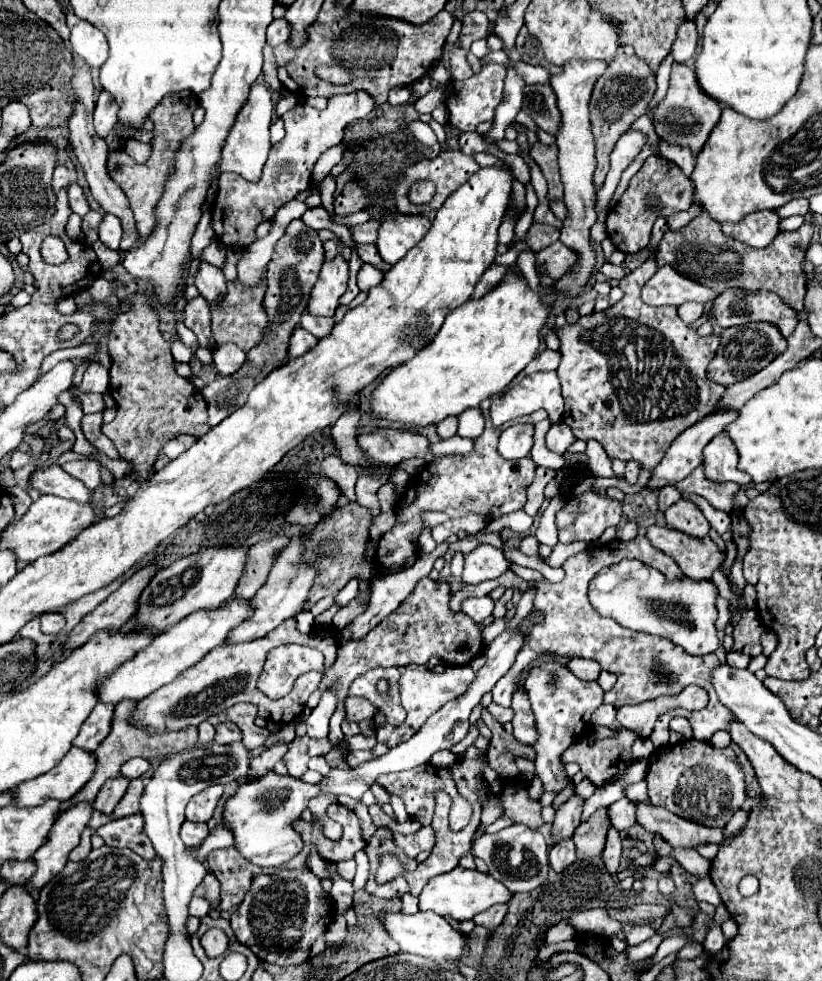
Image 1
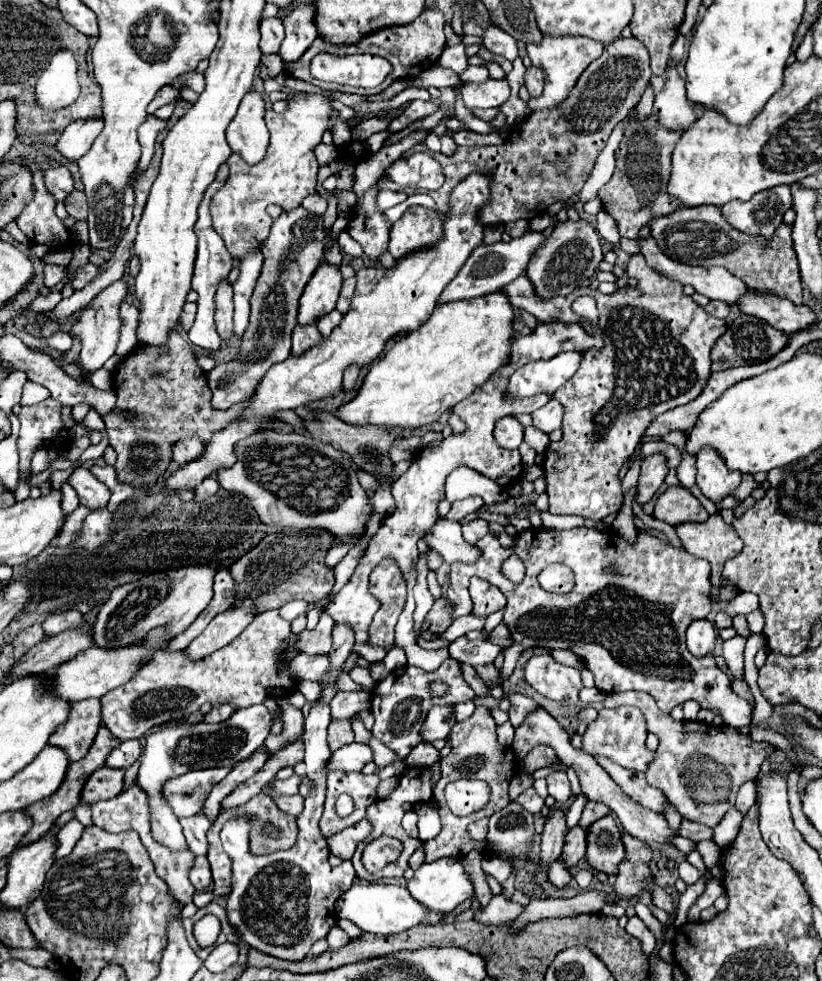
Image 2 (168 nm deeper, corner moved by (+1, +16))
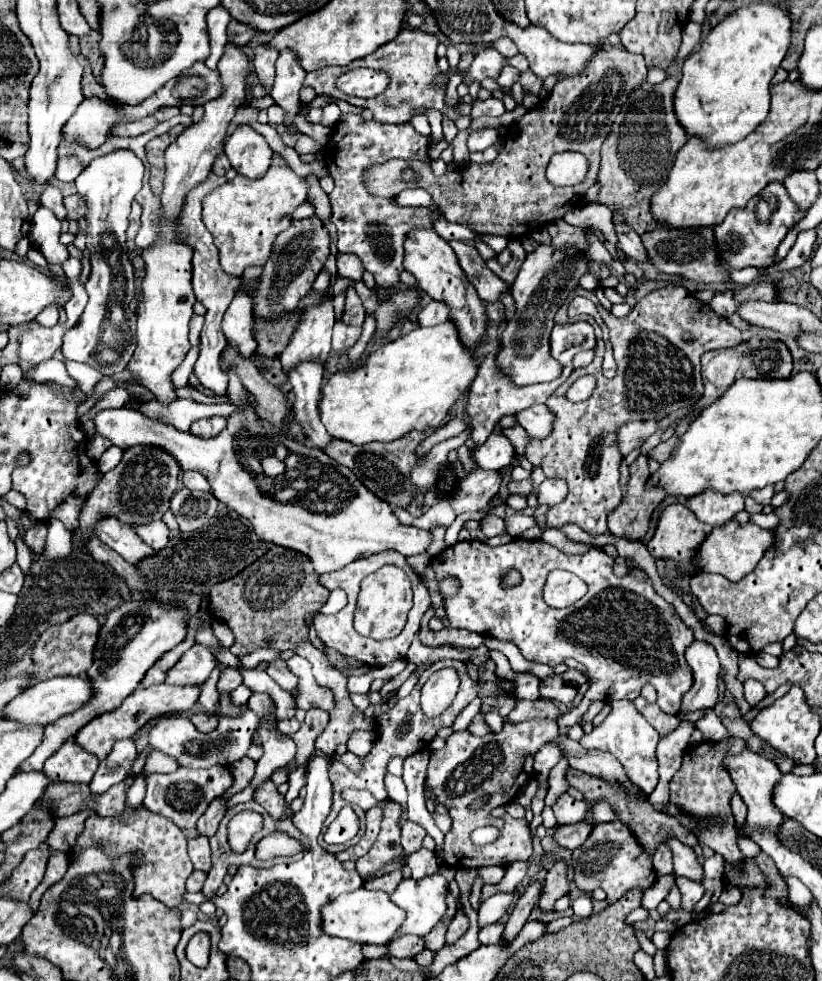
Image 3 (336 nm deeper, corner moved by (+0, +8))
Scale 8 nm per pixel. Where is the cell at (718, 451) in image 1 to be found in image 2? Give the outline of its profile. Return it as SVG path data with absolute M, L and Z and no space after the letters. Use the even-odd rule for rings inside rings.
M703 448L699 452L699 456L697 456L697 486L701 488L705 498L709 498L717 506L717 512L721 510L723 498L733 494L739 484L741 484L741 474L739 472L729 472L725 462L719 458L719 454L713 448Z

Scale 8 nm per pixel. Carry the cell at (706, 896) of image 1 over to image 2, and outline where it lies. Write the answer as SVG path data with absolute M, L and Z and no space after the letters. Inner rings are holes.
M681 862L677 866L677 872L679 872L679 878L685 882L685 884L695 884L697 882L697 868L693 868L689 862Z

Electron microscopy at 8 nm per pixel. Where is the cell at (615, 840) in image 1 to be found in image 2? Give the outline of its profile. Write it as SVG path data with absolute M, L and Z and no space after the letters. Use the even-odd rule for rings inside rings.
M603 816L587 830L587 852L585 860L591 870L605 872L607 876L617 874L617 866L625 858L625 846L621 830L613 816Z

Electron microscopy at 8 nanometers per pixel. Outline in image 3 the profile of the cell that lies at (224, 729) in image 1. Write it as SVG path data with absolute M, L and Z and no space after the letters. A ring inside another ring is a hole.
M194 712L190 720L200 732L212 732L218 726L218 716L210 712Z

